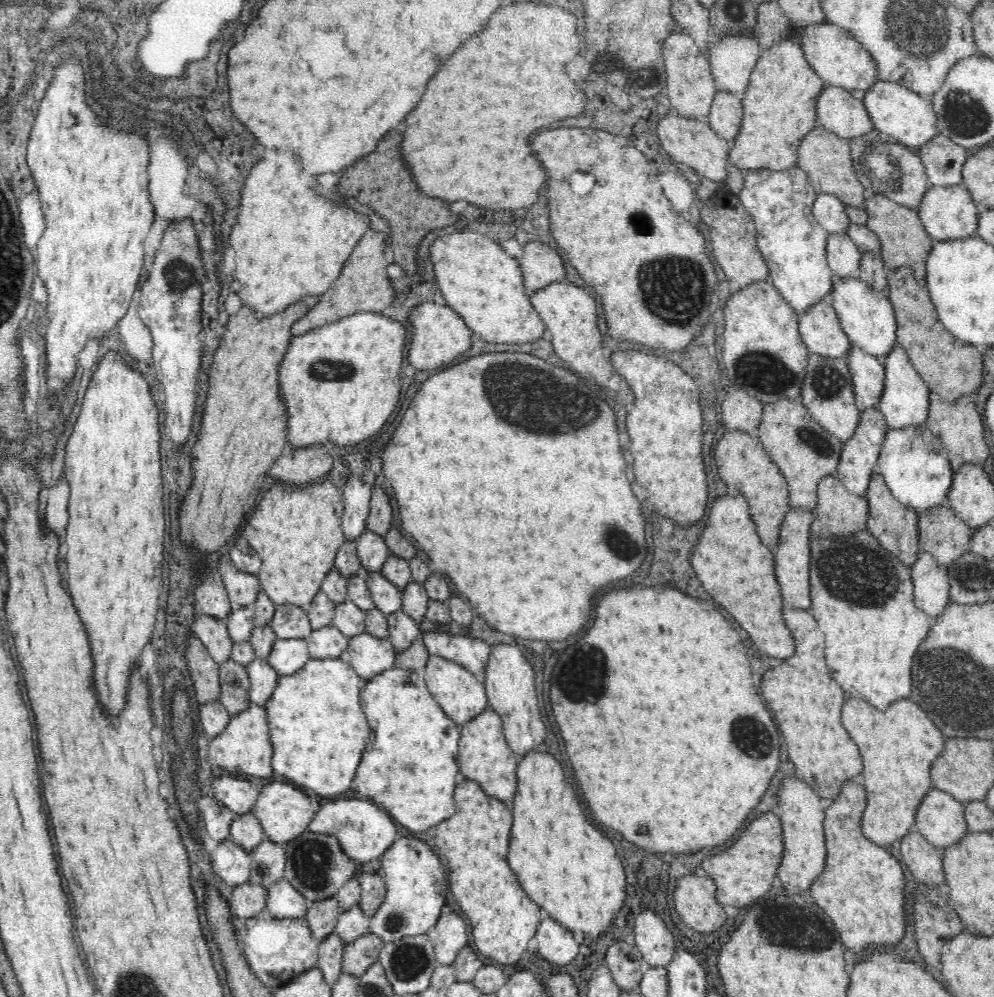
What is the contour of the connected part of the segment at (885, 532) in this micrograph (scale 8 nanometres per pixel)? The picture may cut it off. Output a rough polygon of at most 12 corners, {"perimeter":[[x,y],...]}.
{"perimeter":[[879,472],[865,498],[868,530],[911,568],[920,552],[918,515]]}

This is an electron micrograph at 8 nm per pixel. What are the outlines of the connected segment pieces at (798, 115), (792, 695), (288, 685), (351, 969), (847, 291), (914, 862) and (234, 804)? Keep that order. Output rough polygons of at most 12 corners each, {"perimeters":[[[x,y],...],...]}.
{"perimeters":[[[798,43],[763,49],[730,164],[797,166],[826,84]],[[784,608],[796,656],[762,678],[790,760],[822,798],[858,780],[810,610]],[[341,657],[279,676],[264,704],[276,778],[350,790],[370,732]],[[366,932],[345,945],[342,970],[358,978],[385,942]],[[833,275],[828,300],[852,345],[881,361],[897,344],[887,292]],[[912,830],[901,840],[904,866],[925,889],[946,881],[943,849]],[[231,775],[211,782],[213,797],[236,815],[251,812],[258,784]]]}

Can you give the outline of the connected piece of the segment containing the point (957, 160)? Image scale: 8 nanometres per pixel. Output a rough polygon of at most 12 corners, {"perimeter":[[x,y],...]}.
{"perimeter":[[939,132],[916,151],[930,186],[962,184],[963,146]]}

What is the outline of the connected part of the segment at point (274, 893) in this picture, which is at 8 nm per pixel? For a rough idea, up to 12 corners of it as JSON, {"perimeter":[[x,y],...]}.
{"perimeter":[[283,879],[268,888],[265,914],[302,919],[309,902]]}

